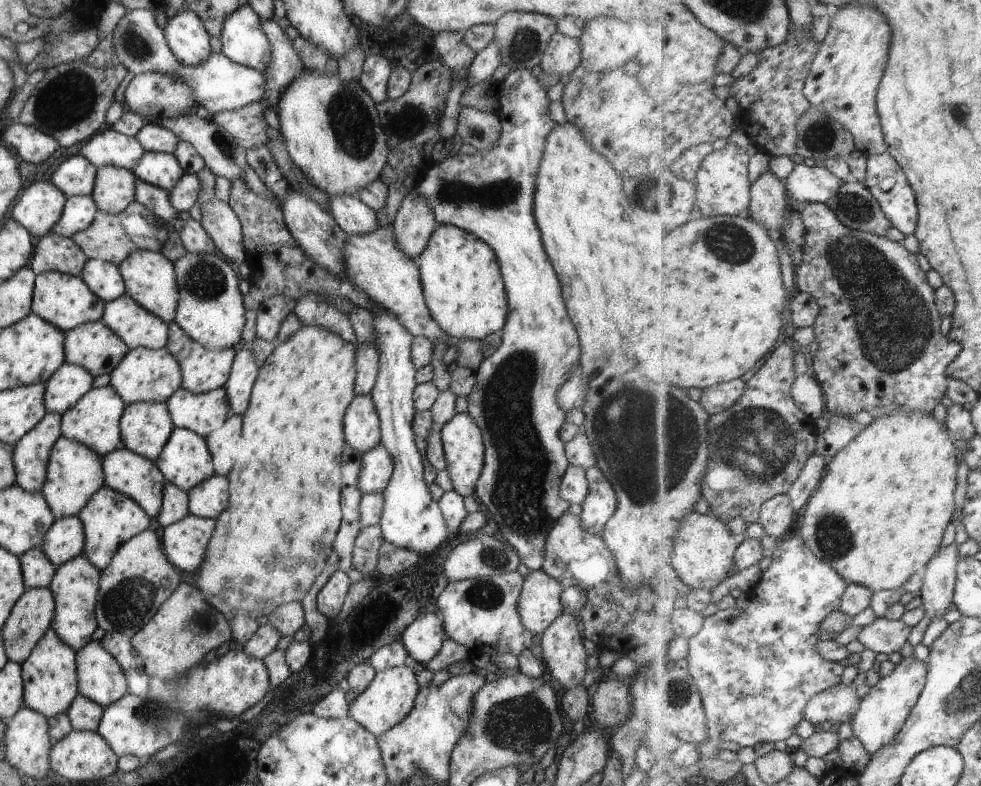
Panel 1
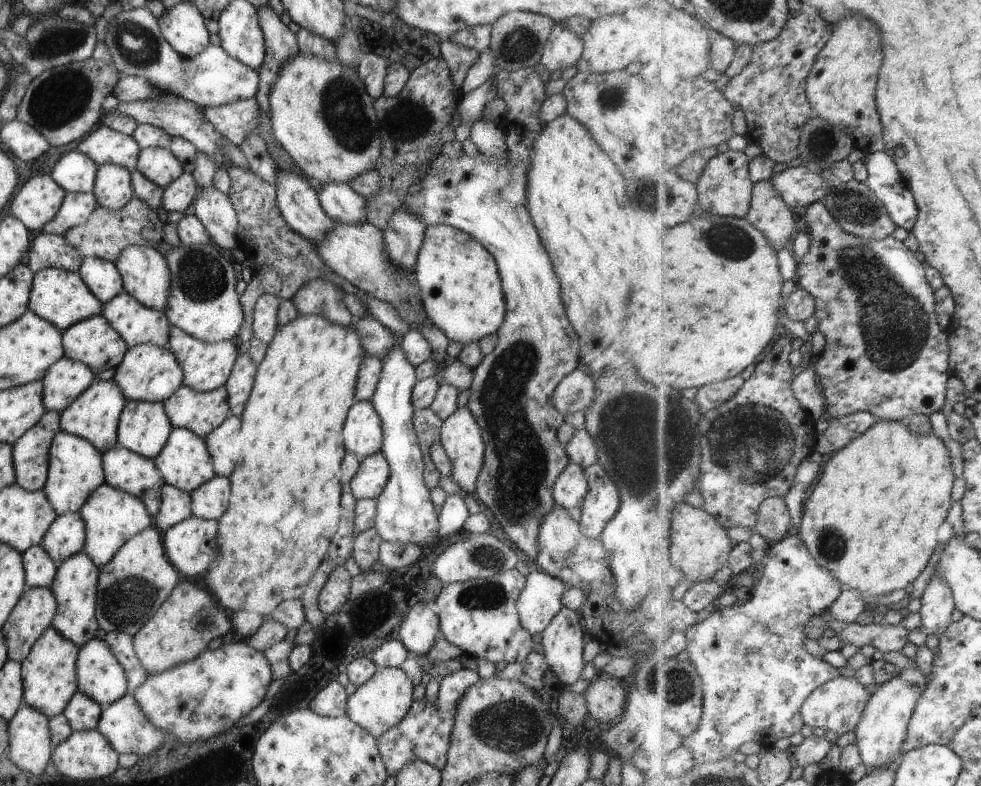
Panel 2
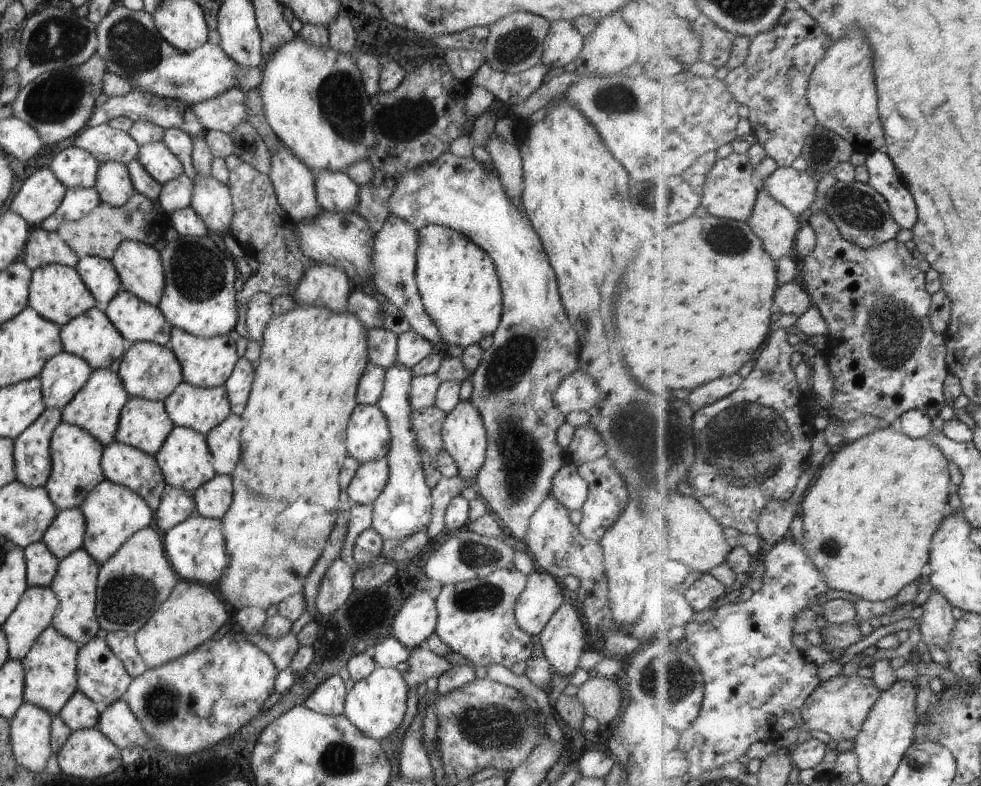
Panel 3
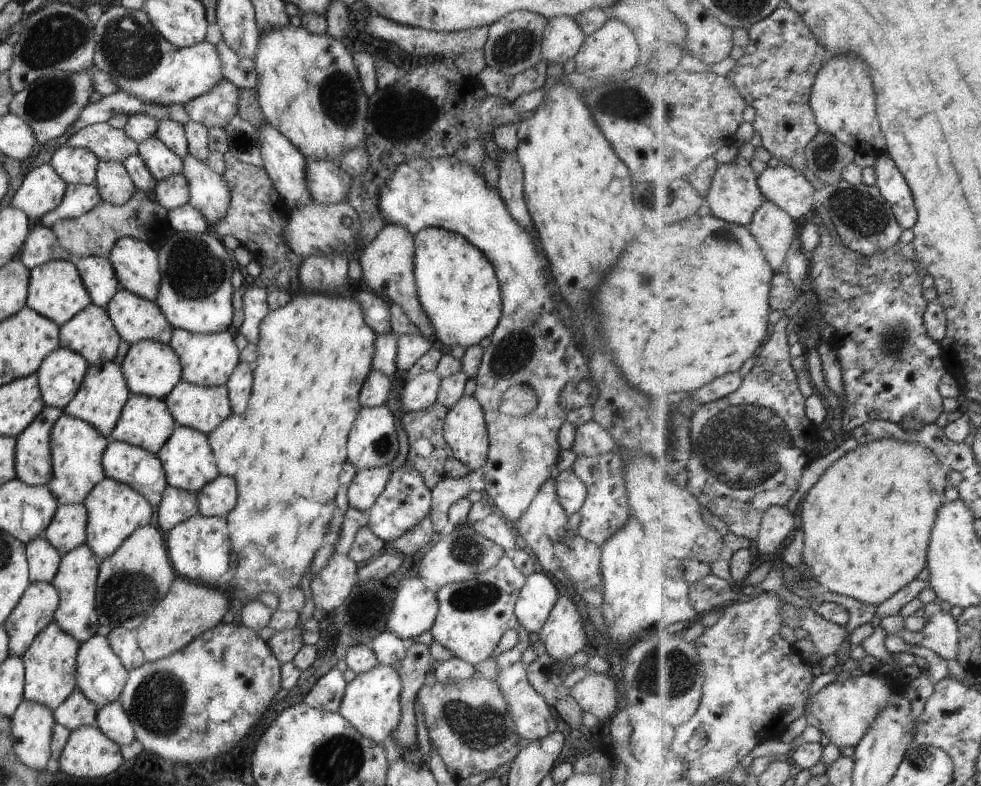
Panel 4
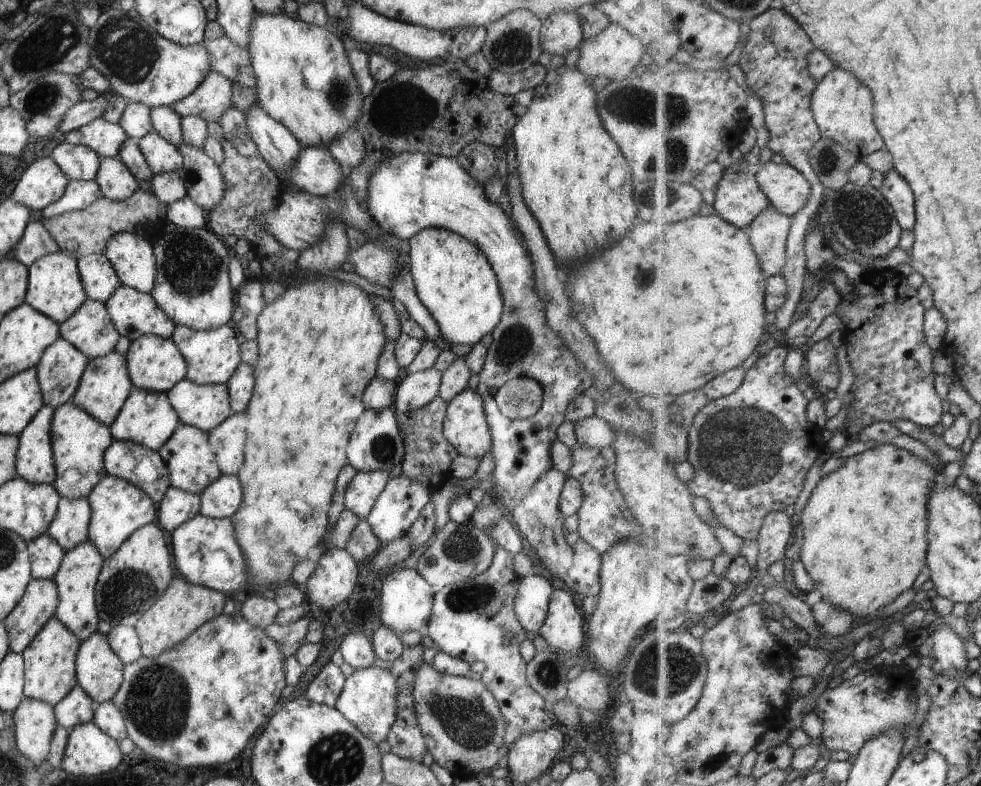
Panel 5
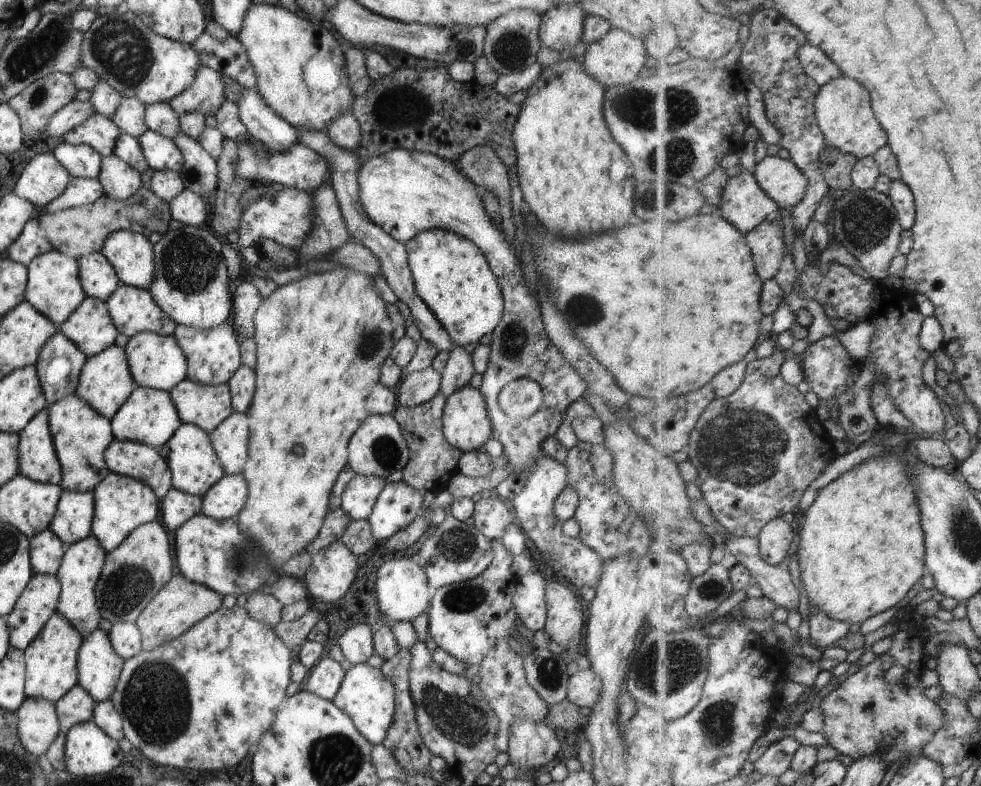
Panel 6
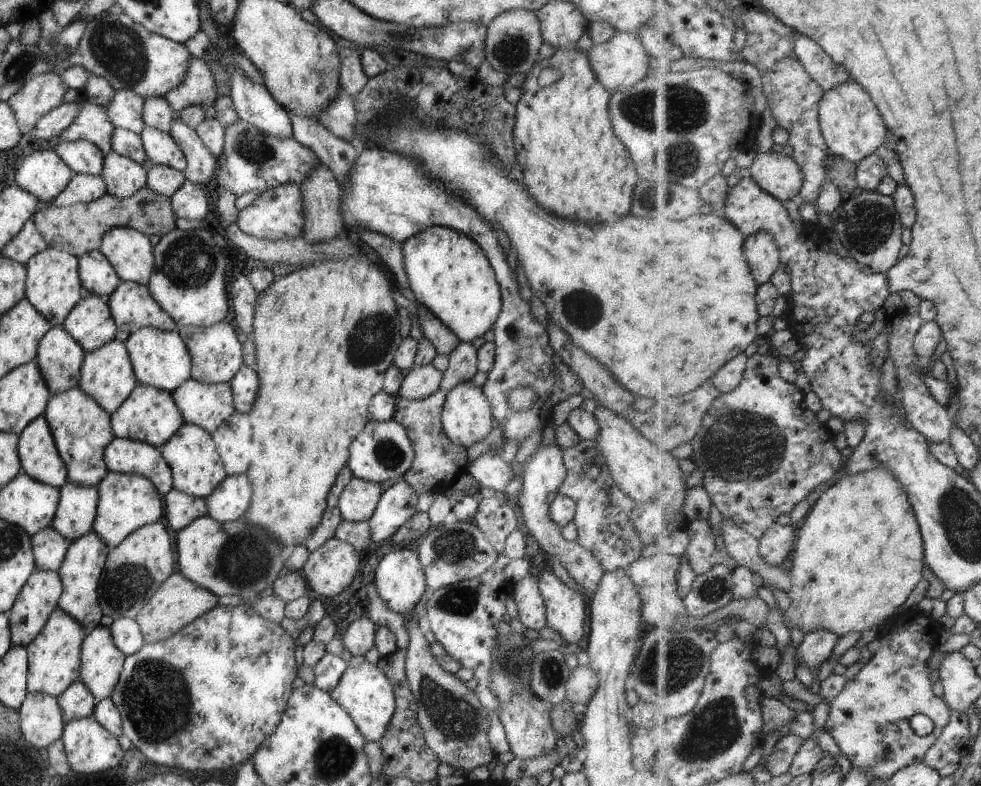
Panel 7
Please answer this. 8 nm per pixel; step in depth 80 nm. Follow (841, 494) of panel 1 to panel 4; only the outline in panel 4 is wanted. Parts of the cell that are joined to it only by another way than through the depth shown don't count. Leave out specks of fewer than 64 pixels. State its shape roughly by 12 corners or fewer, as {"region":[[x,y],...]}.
{"region":[[859,444],[801,502],[820,589],[878,607],[928,568],[947,471]]}

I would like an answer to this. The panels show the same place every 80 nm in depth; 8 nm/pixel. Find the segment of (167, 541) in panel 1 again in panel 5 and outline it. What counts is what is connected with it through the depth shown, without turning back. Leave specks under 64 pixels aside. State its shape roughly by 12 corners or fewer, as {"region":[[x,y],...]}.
{"region":[[197,514],[171,532],[186,582],[248,587],[231,518]]}

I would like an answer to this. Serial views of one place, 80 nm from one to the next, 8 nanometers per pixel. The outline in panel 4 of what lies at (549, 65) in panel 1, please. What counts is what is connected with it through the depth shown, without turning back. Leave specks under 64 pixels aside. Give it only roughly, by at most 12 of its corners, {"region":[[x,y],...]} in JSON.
{"region":[[574,17],[547,18],[541,32],[541,59],[575,57],[583,32]]}

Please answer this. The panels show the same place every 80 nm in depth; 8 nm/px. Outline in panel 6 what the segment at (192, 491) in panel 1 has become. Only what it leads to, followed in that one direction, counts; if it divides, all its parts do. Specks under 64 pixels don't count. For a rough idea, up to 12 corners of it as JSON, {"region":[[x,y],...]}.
{"region":[[224,474],[201,495],[200,512],[234,518],[245,480]]}

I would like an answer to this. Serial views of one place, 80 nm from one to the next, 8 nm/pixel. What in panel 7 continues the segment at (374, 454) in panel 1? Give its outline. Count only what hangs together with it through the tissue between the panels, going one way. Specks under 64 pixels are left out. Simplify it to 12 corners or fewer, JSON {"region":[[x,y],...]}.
{"region":[[352,477],[338,497],[342,521],[368,521],[380,484]]}

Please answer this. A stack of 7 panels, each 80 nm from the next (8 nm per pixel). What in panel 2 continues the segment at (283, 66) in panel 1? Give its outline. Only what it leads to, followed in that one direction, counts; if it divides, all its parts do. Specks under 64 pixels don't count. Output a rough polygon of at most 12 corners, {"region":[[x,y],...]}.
{"region":[[267,4],[256,10],[264,57],[254,99],[268,112],[278,70],[298,54],[294,34]]}

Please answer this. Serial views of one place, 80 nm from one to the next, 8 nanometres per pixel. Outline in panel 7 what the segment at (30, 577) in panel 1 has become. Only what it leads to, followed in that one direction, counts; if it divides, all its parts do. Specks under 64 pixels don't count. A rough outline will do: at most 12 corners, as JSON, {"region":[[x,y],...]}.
{"region":[[45,526],[30,537],[36,569],[57,573],[70,541]]}

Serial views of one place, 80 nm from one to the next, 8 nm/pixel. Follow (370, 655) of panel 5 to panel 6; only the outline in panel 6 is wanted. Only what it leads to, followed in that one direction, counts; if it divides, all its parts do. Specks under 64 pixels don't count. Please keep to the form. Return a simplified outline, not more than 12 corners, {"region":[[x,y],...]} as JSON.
{"region":[[347,627],[337,643],[345,660],[365,663],[374,654],[374,627]]}

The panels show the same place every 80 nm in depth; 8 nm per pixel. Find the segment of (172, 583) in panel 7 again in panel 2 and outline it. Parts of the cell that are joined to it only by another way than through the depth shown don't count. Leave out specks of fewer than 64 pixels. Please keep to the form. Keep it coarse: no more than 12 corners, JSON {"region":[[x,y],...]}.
{"region":[[181,580],[132,636],[147,674],[228,638],[230,613]]}

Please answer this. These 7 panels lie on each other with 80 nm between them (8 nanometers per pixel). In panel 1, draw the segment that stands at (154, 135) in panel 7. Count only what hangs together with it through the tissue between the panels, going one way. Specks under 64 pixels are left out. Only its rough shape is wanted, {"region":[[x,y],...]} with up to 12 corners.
{"region":[[143,151],[135,178],[169,192],[183,174],[169,153]]}

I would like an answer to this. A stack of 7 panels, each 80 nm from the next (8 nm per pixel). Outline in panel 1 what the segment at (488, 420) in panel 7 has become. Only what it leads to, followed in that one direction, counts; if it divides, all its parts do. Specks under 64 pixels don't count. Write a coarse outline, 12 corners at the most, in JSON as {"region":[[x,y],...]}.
{"region":[[465,413],[440,427],[452,490],[473,496],[483,468],[481,431]]}

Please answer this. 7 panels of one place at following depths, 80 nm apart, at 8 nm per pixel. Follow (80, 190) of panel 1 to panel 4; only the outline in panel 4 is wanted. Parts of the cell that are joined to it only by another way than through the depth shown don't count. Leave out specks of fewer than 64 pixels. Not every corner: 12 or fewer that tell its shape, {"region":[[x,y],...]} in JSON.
{"region":[[64,145],[49,160],[65,185],[94,183],[91,150]]}

